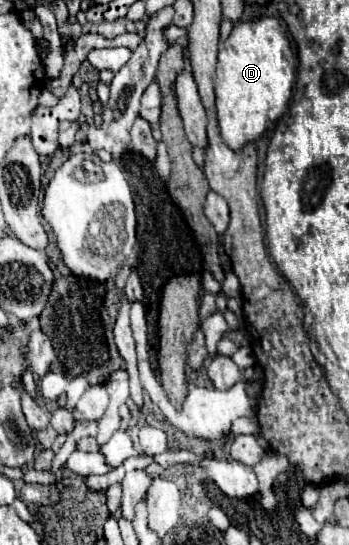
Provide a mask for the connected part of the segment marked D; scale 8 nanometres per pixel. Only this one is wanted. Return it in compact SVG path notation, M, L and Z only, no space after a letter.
M259 17L235 23L229 37L221 43L215 71L217 115L223 141L241 149L247 141L255 143L271 121L287 109L291 85L295 81L295 57L285 31L275 17Z

